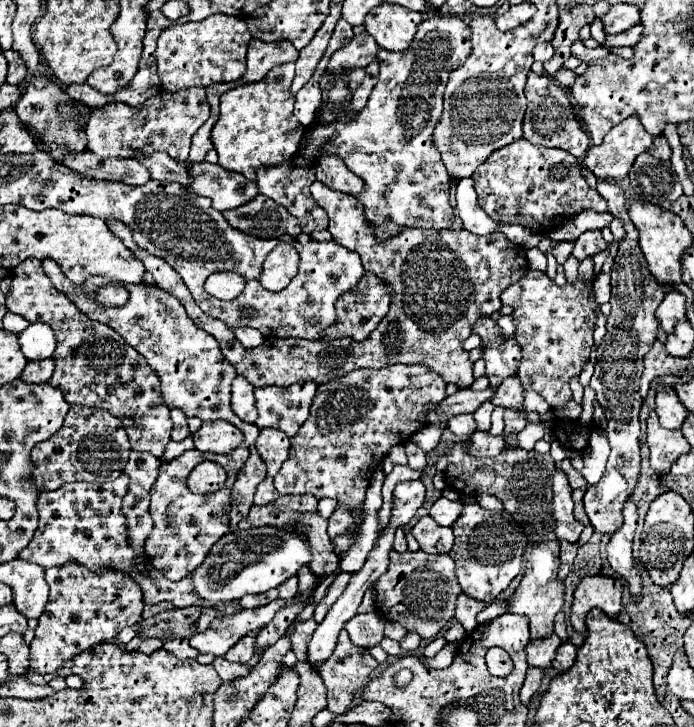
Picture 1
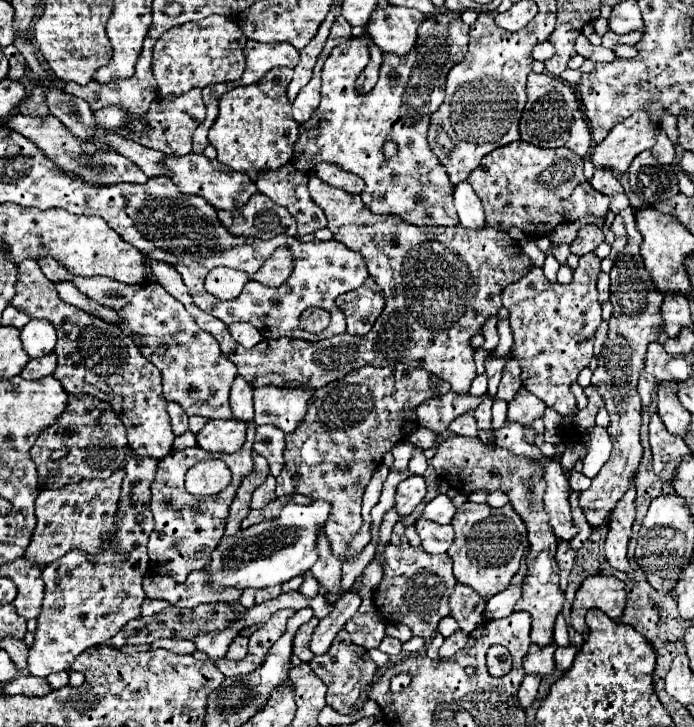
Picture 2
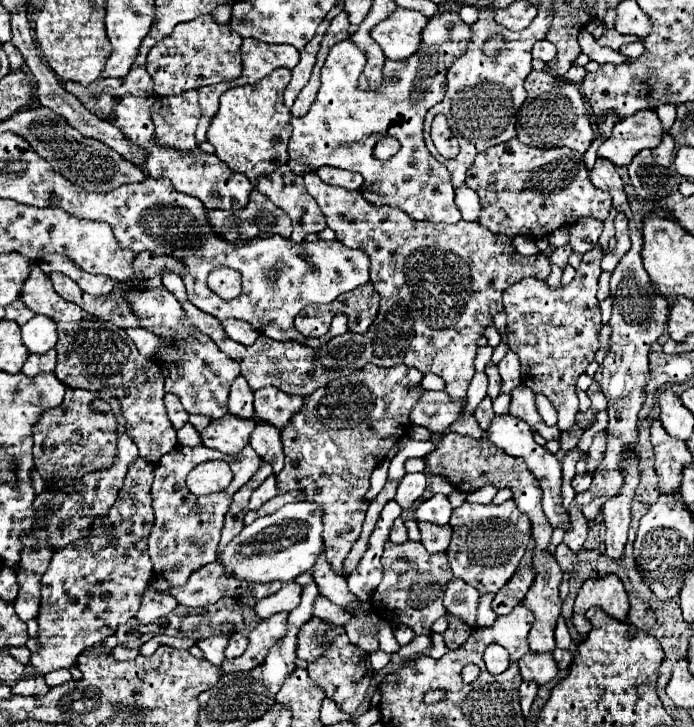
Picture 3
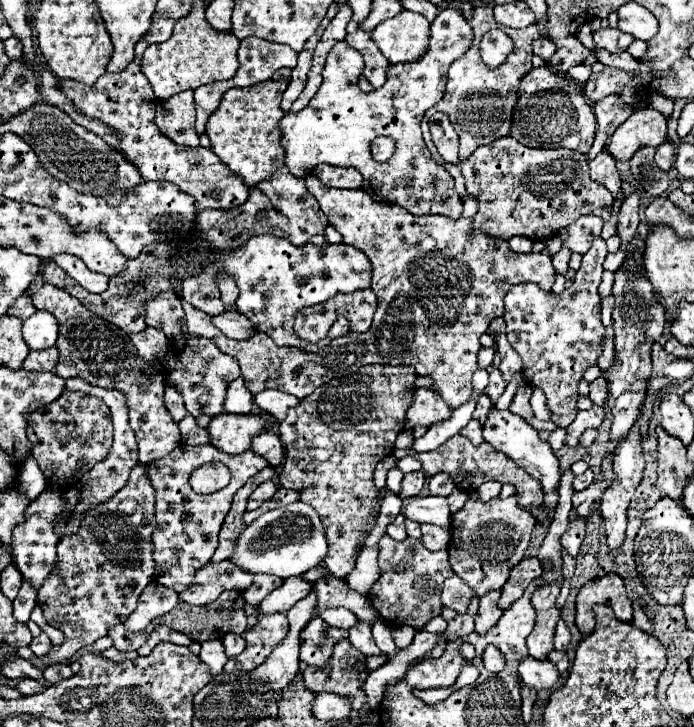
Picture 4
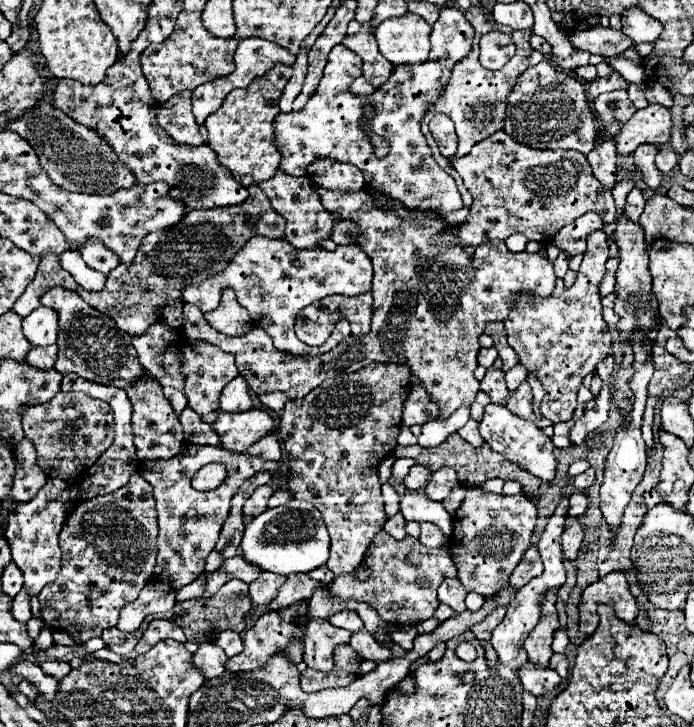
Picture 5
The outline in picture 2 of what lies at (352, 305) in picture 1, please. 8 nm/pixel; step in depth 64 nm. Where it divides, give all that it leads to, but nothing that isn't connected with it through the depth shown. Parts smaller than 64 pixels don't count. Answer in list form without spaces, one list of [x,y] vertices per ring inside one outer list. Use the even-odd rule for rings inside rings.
[[[368,278],[360,288],[338,296],[336,306],[346,314],[346,332],[364,336],[370,332],[384,308],[382,290],[376,288],[376,282],[372,278]]]

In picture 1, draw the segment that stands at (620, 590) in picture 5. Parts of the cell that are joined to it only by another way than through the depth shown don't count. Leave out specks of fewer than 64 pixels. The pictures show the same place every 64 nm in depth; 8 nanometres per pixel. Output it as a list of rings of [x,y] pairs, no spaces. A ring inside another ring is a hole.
[[[584,576],[574,592],[570,622],[576,632],[586,632],[584,618],[592,608],[600,608],[610,618],[616,618],[622,608],[624,586],[618,578]]]

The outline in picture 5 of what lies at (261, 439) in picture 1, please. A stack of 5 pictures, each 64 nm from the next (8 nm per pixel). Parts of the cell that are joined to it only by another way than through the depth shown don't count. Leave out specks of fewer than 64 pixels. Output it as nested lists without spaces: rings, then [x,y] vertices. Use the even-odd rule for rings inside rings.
[[[268,434],[262,440],[258,440],[256,444],[252,444],[246,450],[246,454],[260,456],[264,460],[280,460],[280,444],[278,444],[278,440],[276,440],[274,434]]]

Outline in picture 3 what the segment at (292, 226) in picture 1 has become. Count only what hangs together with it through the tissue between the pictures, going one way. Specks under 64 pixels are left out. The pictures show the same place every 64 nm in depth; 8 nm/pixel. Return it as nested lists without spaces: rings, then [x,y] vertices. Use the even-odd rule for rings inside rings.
[[[254,190],[250,194],[250,202],[240,208],[240,210],[208,210],[208,224],[214,228],[214,232],[218,236],[222,236],[224,240],[230,240],[230,244],[238,244],[250,238],[268,238],[268,236],[284,236],[290,238],[292,232],[292,224],[286,212],[280,212],[280,208],[276,208],[268,196],[260,194],[258,190]]]

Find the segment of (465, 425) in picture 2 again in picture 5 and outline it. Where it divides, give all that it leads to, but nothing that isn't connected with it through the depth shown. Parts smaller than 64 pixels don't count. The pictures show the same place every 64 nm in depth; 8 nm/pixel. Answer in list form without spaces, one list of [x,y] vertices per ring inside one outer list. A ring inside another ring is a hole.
[[[468,420],[468,424],[458,430],[458,434],[472,446],[482,446],[484,444],[484,438],[478,432],[478,422],[476,420]]]

